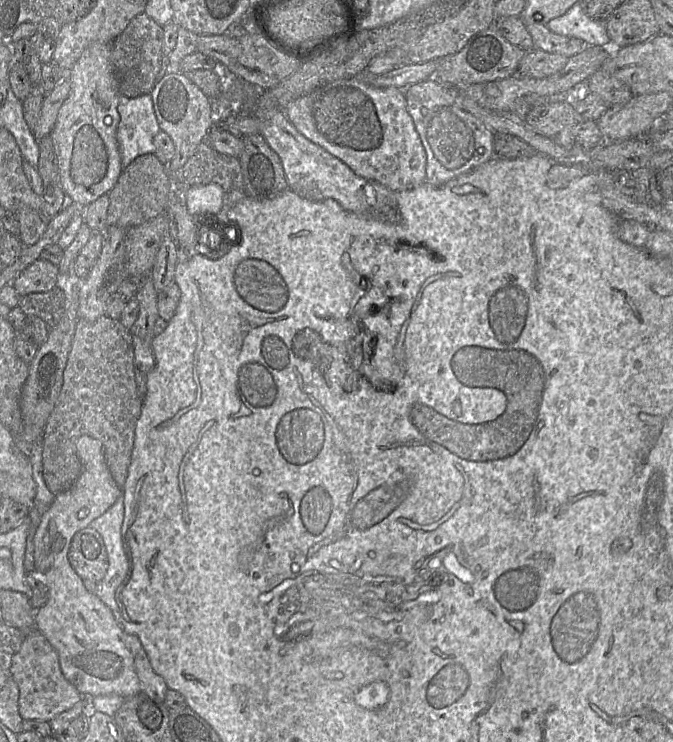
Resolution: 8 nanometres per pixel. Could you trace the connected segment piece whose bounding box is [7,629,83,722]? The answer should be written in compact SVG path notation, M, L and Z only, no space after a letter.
M37 629L25 633L20 650L8 657L7 671L19 688L19 714L23 720L49 722L83 698L64 677L57 651Z

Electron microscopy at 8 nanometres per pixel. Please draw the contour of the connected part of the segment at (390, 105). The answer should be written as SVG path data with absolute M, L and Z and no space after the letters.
M352 77L304 95L291 102L283 111L303 136L344 162L356 175L376 181L392 191L411 190L426 182L427 156L408 113L405 90L377 88L359 77Z

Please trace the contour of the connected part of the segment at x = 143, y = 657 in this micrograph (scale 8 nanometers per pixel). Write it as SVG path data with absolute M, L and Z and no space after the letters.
M123 632L123 642L134 658L134 667L141 683L141 692L152 700L163 703L168 686L152 668L148 655L139 638Z

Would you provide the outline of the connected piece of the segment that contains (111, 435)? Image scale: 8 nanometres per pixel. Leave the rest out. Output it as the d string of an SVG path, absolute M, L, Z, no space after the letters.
M101 316L94 321L80 318L63 374L63 384L48 417L43 433L42 470L48 489L55 495L69 490L82 472L76 441L82 435L99 440L104 447L108 468L122 489L127 479L134 446L135 426L141 412L142 399L137 393L134 373L132 335L117 319Z

